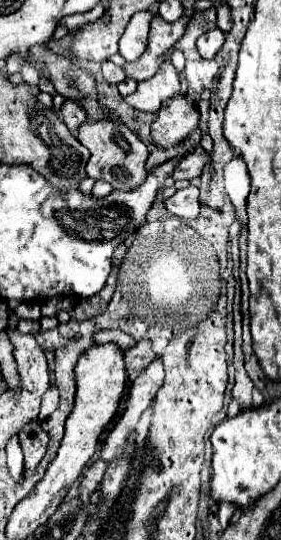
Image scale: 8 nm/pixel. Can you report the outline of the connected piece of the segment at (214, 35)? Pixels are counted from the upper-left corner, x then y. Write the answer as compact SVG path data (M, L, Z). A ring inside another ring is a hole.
M213 28L213 30L205 32L203 36L199 36L199 40L197 40L197 50L199 50L201 58L211 60L211 58L215 58L215 54L221 50L223 42L225 42L225 34L223 34L219 28Z

